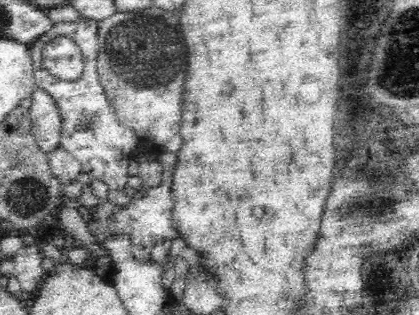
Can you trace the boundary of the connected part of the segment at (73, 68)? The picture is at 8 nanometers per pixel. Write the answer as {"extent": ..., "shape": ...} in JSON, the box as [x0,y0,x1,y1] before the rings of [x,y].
{"extent":[42,35,83,81],"shape":[[[60,35],[42,50],[43,68],[61,81],[78,81],[83,72],[83,55],[73,39]]]}

